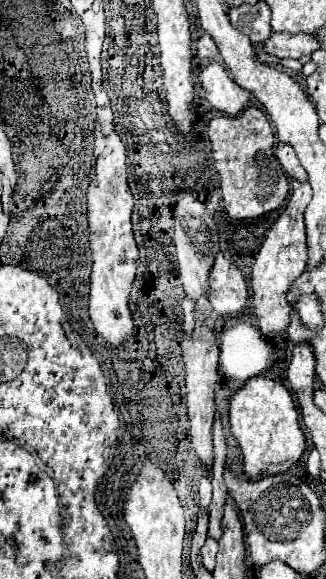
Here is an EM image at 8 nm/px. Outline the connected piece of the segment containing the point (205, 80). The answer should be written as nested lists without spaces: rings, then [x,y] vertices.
[[[209,63],[199,75],[199,85],[201,95],[211,103],[211,107],[225,111],[227,115],[237,115],[251,99],[249,91],[241,89],[221,63]]]

